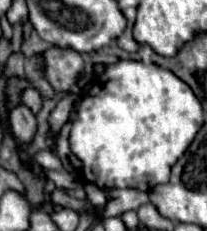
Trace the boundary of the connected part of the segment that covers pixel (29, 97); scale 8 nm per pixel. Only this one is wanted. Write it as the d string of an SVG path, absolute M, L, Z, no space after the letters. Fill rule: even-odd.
M25 89L21 101L23 101L33 113L37 113L37 111L41 109L41 97L39 97L39 91L37 91L37 89Z

